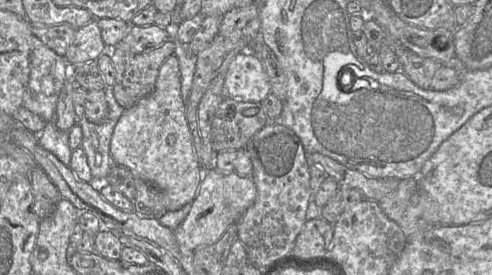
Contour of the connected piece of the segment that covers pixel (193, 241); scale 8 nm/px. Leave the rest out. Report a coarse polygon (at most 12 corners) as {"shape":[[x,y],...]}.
{"shape":[[204,173],[173,230],[182,249],[215,243],[254,203],[256,186]]}

